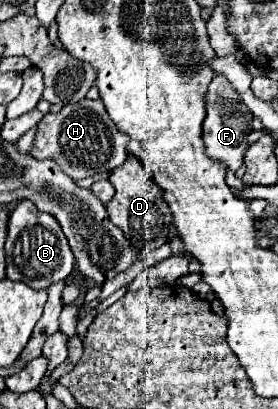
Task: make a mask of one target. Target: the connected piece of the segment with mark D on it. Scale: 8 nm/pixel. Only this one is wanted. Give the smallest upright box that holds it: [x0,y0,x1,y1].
[107,155,173,251]

